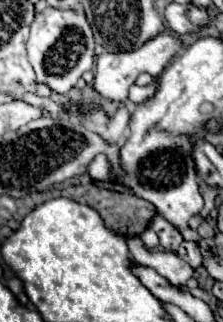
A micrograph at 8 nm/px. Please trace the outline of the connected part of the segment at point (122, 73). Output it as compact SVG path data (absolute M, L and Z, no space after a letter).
M160 33L152 39L148 39L142 47L134 51L122 51L122 53L102 53L96 61L96 77L94 77L94 89L104 95L106 99L112 101L126 101L128 99L128 89L136 81L140 73L150 73L150 75L160 75L164 67L182 51L184 41L174 35Z

